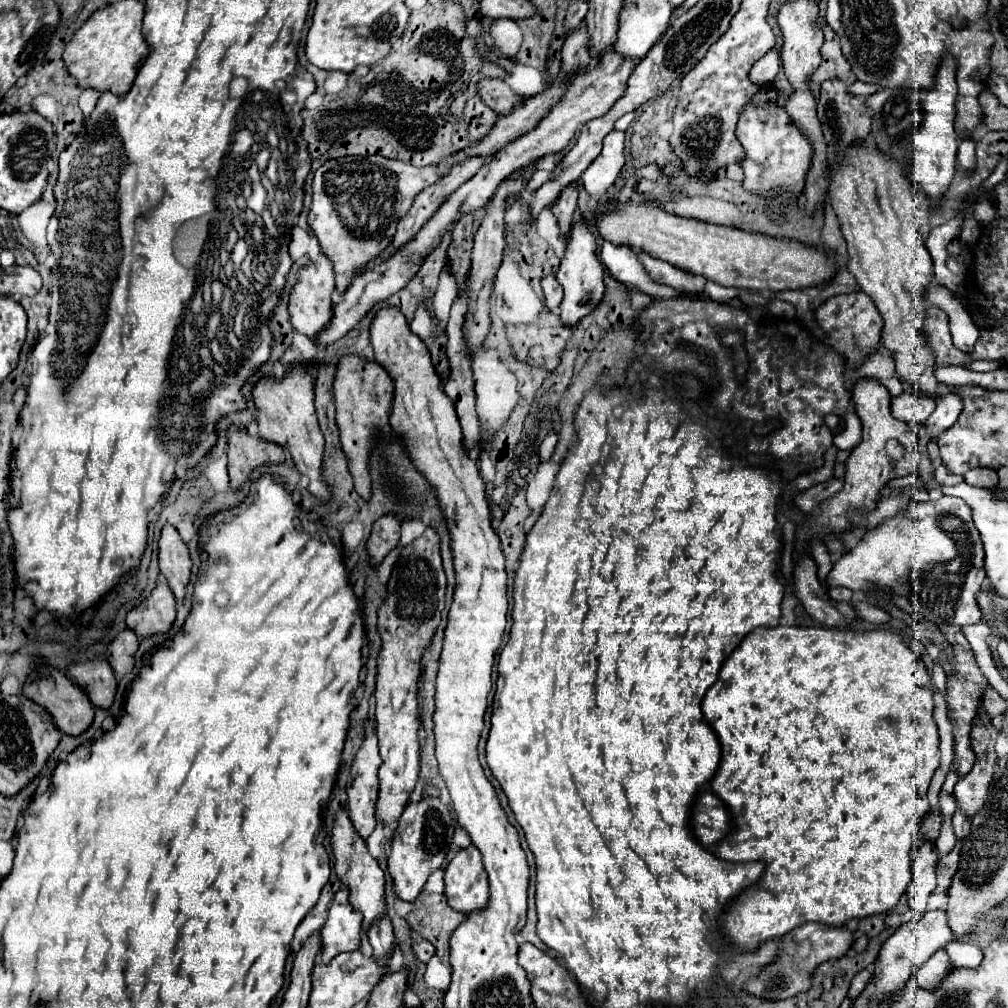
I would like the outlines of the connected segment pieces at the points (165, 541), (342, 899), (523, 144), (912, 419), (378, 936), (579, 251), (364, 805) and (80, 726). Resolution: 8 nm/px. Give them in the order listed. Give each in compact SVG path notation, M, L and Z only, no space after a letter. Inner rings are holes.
M164 526L162 530L158 560L160 560L160 572L168 580L176 600L184 602L186 586L192 574L192 560L190 560L188 546L182 542L174 526Z
M342 886L328 912L328 920L320 930L322 934L322 964L330 964L330 960L340 952L352 952L360 948L362 940L362 916L348 902L348 888Z
M608 50L604 54L604 60L600 60L600 64L590 68L584 76L574 78L574 82L566 88L560 104L556 104L540 120L540 124L532 132L526 132L524 136L520 136L512 144L506 144L466 184L462 184L456 192L452 192L444 200L444 204L434 212L434 216L428 220L428 224L424 224L424 228L420 228L420 232L408 244L404 244L402 248L392 252L386 260L376 264L368 272L356 276L352 286L344 292L342 300L334 306L332 322L318 336L318 346L326 346L326 344L332 344L334 340L340 340L344 334L348 334L366 316L366 312L372 310L374 304L386 300L388 296L392 296L400 288L404 288L416 276L416 272L418 272L420 264L424 262L424 258L428 256L428 252L432 252L432 248L436 248L442 242L444 234L450 232L456 226L454 222L460 220L460 216L464 216L464 214L474 214L478 208L484 208L492 200L492 196L494 196L496 188L500 186L500 182L504 182L512 172L516 172L516 170L520 170L524 166L530 166L532 162L540 160L546 154L562 152L568 146L568 142L574 138L578 126L586 124L592 118L604 116L624 96L624 92L628 88L628 78L634 72L634 68L638 66L638 62L640 62L640 58L636 60L636 58L620 56L614 50Z
M904 390L892 398L892 414L906 424L922 424L936 408L936 402L924 394Z
M388 914L380 916L368 930L366 938L374 948L374 958L386 958L394 950L394 930Z
M580 220L570 232L570 240L568 240L568 246L566 246L566 252L564 252L556 278L558 278L560 286L564 288L564 298L560 302L560 320L568 328L572 328L584 316L588 316L600 304L600 300L604 296L604 268L598 262L596 242L584 220Z
M366 720L364 722L364 740L362 740L362 746L360 750L356 752L354 756L354 762L352 762L352 780L348 784L348 814L350 814L350 820L352 820L352 826L356 830L356 834L360 838L368 838L376 826L376 818L374 818L374 812L376 812L376 800L378 800L378 768L380 768L382 760L378 756L378 736L376 736L376 726L372 724L372 720Z
M66 676L58 680L42 678L38 680L38 692L22 694L42 706L50 714L52 724L68 736L80 736L94 720L94 708L86 692Z

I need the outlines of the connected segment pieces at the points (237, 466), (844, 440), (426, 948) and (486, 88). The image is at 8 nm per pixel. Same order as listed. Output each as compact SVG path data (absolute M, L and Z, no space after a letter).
M230 428L228 432L228 474L230 474L230 486L234 490L240 490L246 480L248 474L258 468L258 466L266 466L266 464L280 464L286 460L286 454L280 446L260 440L260 438L252 438L248 432L238 430L238 428Z
M849 410L845 415L845 430L837 432L833 444L838 450L852 450L862 440L861 422L854 410Z
M420 940L420 942L414 942L412 944L412 948L414 948L414 954L416 954L416 958L420 960L420 962L424 962L424 964L428 964L428 960L436 954L436 950L432 948L432 944L428 944L426 940Z
M484 78L478 84L478 96L482 98L484 104L488 104L492 110L496 110L498 114L506 116L508 112L512 112L516 106L524 104L524 96L516 94L504 80L500 78Z

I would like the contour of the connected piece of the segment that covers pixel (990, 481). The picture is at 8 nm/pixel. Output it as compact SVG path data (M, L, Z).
M974 468L964 474L964 482L972 486L982 486L982 488L996 488L998 484L998 474L992 468Z

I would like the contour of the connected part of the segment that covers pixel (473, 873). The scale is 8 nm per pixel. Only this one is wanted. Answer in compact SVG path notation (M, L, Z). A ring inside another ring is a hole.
M476 846L460 850L444 872L446 900L458 912L470 914L486 908L490 898L488 874L482 866L482 856Z

